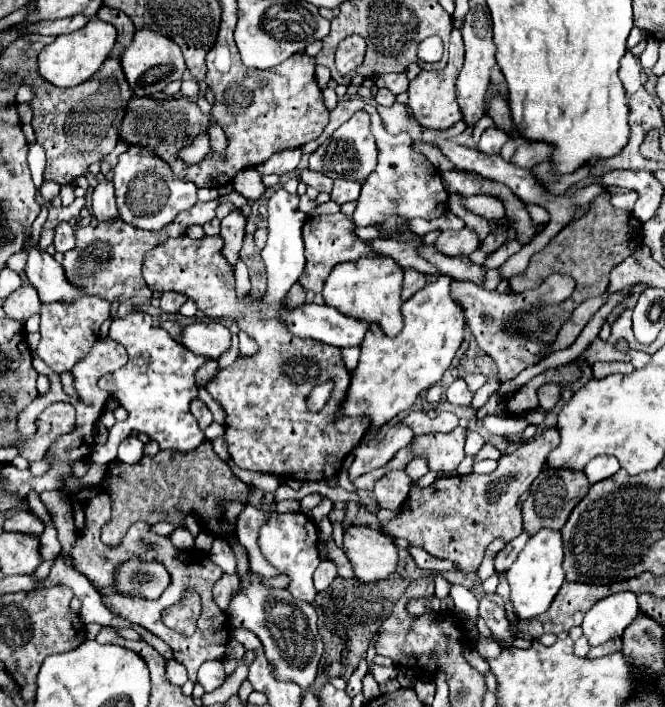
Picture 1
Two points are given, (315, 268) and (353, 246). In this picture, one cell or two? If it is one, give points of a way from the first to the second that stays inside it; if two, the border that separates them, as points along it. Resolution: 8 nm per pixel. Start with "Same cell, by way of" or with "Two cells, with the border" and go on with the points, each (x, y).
Same cell, by way of (334, 258)

